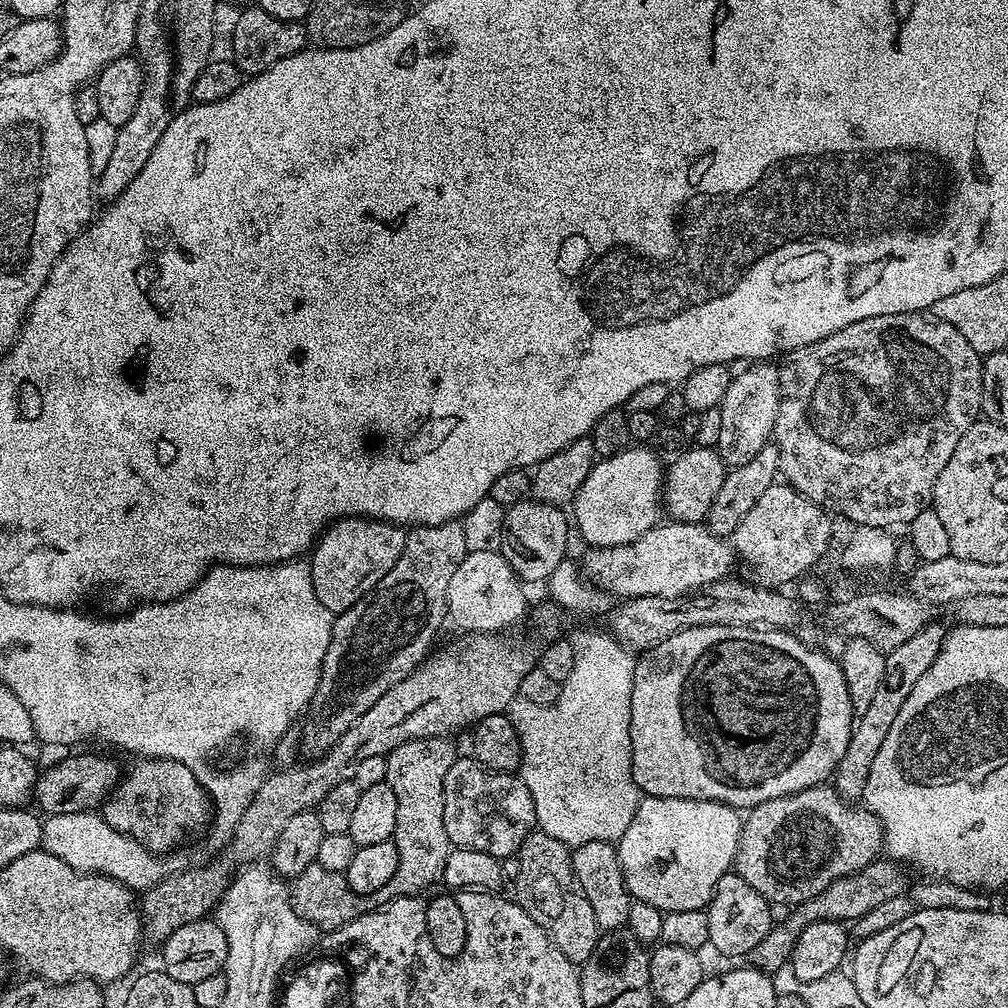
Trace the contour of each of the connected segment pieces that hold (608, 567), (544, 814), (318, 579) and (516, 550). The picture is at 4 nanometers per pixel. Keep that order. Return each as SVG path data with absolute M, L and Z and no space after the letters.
M661 522L634 542L613 548L589 547L582 560L582 575L609 597L657 596L674 598L695 594L707 584L731 577L738 557L729 541L715 536L704 524Z
M592 628L589 632L576 632L571 633L570 636L572 645L574 646L574 670L570 670L570 678L566 678L563 684L560 685L560 693L558 698L553 704L547 704L546 706L538 706L534 702L525 700L523 698L517 698L510 702L506 715L508 716L510 722L514 726L514 730L517 731L517 736L521 742L521 762L518 769L519 775L524 777L526 782L526 790L530 790L530 798L534 798L534 810L536 811L536 823L538 825L539 831L550 834L550 838L558 838L558 842L568 845L569 849L577 848L582 846L582 842L619 842L622 838L622 834L626 834L626 826L630 826L630 818L634 818L636 813L636 807L640 804L642 799L642 793L640 788L634 782L632 777L632 743L630 742L630 694L632 693L632 687L634 686L634 666L636 665L636 660L634 659L633 653L629 649L625 648L615 636L612 635L611 631L604 630L604 632L599 632L598 629Z
M341 516L333 520L320 533L310 552L318 602L333 614L350 610L350 606L357 604L366 593L373 592L378 582L390 574L394 562L398 562L402 554L405 539L405 529L388 520L373 520L370 516Z
M535 498L523 500L505 511L499 553L506 558L506 562L514 570L514 574L520 577L525 585L531 586L531 584L538 583L539 580L540 583L547 582L554 574L554 570L558 570L560 563L569 555L568 528L570 532L570 520L563 507L547 504Z

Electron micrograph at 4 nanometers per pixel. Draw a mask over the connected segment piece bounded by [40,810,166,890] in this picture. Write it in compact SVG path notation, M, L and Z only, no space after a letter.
M99 811L50 816L43 821L43 826L40 848L54 854L54 858L62 858L62 862L79 872L97 872L99 876L114 878L133 890L153 888L166 875L164 864L160 861L163 859L157 853L114 830Z

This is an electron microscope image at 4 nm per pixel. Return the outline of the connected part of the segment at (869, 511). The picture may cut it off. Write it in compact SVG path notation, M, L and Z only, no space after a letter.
M907 312L906 314L882 314L878 318L862 318L862 322L854 322L850 326L846 326L842 330L838 330L810 346L798 346L793 352L787 353L783 360L784 364L781 363L779 365L780 405L778 406L778 418L776 419L776 430L774 433L774 443L776 449L780 452L779 475L792 487L797 488L810 502L820 505L821 508L829 513L835 514L837 512L838 515L845 516L850 522L849 525L861 524L862 526L874 526L875 528L892 530L895 529L895 524L901 524L901 526L911 524L914 518L918 518L918 514L922 514L924 508L931 505L934 482L938 482L938 474L942 474L942 466L946 466L946 462L950 462L950 454L954 454L954 446L958 446L958 442L962 442L962 434L966 434L968 427L981 415L982 370L984 369L981 353L976 352L974 346L970 346L970 342L966 342L966 338L962 338L962 334L958 334L958 330L954 330L954 326L943 324L941 320L929 318L927 315L918 312Z

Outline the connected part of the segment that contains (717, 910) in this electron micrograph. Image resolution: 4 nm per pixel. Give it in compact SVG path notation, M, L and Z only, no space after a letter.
M729 870L722 878L718 878L706 911L710 922L708 944L716 947L724 956L747 957L748 952L754 950L754 946L758 946L766 934L770 934L774 923L773 905L734 870Z

